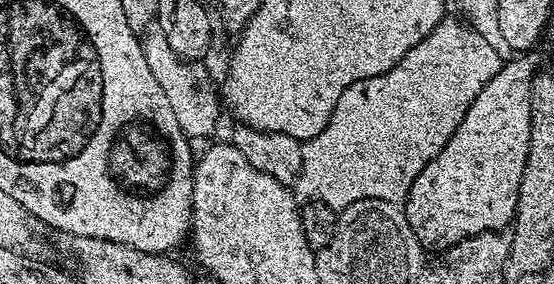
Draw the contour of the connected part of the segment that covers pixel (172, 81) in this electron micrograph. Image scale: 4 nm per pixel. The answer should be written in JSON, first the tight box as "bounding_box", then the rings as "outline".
{"bounding_box":[140,28,220,139],"outline":[[[150,28],[145,31],[146,39],[140,42],[144,52],[144,60],[148,60],[148,68],[152,68],[152,76],[160,84],[164,91],[164,97],[172,107],[172,113],[176,116],[176,124],[191,139],[206,138],[218,126],[218,106],[220,110],[220,94],[216,89],[216,82],[210,79],[208,71],[194,60],[187,60],[176,56],[164,40],[164,32],[157,28]]]}

